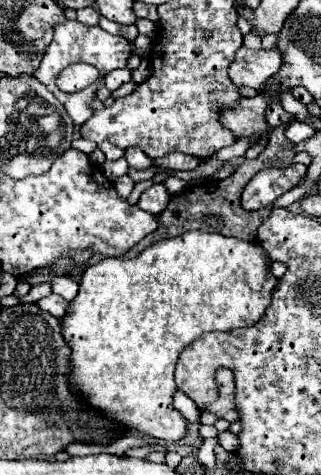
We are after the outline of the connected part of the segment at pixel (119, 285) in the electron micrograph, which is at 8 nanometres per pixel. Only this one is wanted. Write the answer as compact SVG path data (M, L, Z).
M192 231L192 233L184 233L184 237L158 241L136 259L102 259L100 263L90 265L86 273L82 273L80 291L76 299L70 301L68 311L62 319L62 337L72 347L72 355L70 355L72 369L68 373L72 393L78 393L80 397L84 397L84 401L88 401L88 405L92 409L98 409L104 417L112 419L114 423L120 423L120 429L136 429L140 433L146 433L148 437L156 437L168 443L180 441L182 437L186 437L186 425L188 425L188 421L182 417L180 411L174 409L174 403L172 403L174 393L178 389L174 383L174 367L176 367L180 351L206 331L232 331L232 329L250 327L252 323L256 323L264 315L266 307L270 305L270 297L276 283L278 279L272 277L272 273L268 271L268 255L264 253L264 249L260 249L258 243L248 243L236 237L224 237L218 233L202 233L202 231Z

